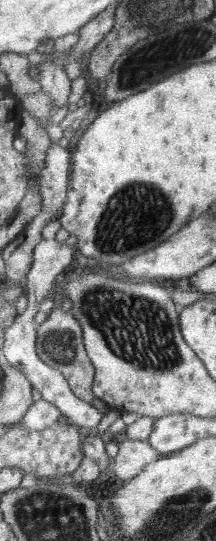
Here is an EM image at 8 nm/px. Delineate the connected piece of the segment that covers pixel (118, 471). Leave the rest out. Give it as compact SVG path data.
M126 439L119 445L119 453L114 458L115 476L123 484L128 483L161 456L148 441Z

